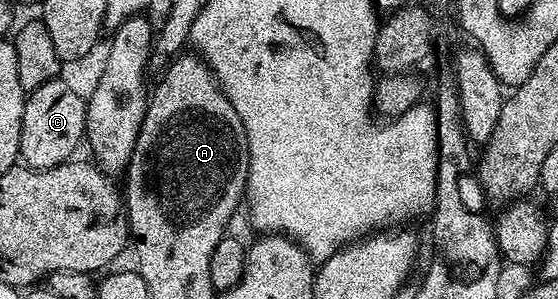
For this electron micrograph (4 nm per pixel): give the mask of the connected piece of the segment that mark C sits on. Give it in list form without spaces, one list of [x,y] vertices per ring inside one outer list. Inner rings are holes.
[[[64,79],[42,83],[42,87],[31,90],[24,99],[19,160],[30,169],[49,169],[73,160],[76,148],[86,137],[87,118],[85,98],[80,98],[74,86],[67,85]]]

